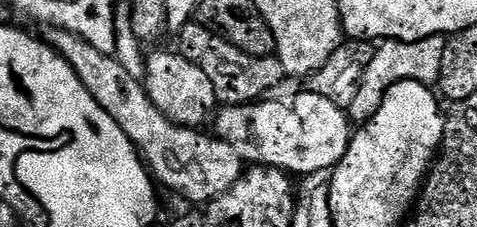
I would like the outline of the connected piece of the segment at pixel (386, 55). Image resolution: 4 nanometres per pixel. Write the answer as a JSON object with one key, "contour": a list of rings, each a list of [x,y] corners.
{"contour":[[[431,35],[428,39],[420,39],[417,43],[401,43],[399,41],[384,41],[376,48],[376,56],[361,77],[359,87],[355,90],[356,96],[350,106],[350,115],[357,124],[363,125],[372,118],[382,105],[385,93],[395,83],[409,79],[419,83],[436,85],[440,82],[442,57],[448,44],[448,39],[442,35]]]}

